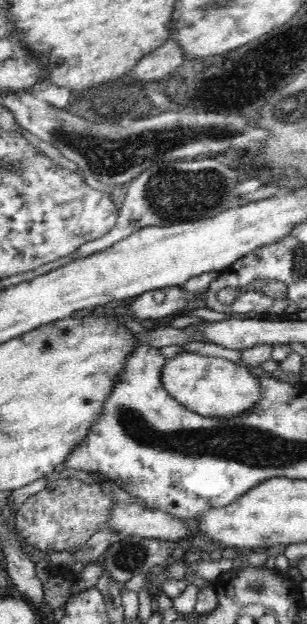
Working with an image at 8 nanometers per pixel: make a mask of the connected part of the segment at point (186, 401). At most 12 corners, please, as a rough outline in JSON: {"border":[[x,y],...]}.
{"border":[[182,352],[162,388],[204,417],[238,417],[260,401],[248,368]]}

